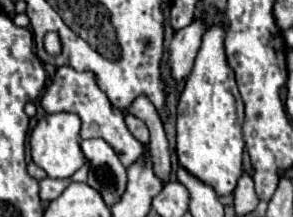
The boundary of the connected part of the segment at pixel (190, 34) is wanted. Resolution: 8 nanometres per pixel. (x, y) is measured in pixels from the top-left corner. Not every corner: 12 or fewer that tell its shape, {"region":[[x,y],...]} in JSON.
{"region":[[203,21],[179,29],[169,45],[169,71],[183,81],[205,33]]}

